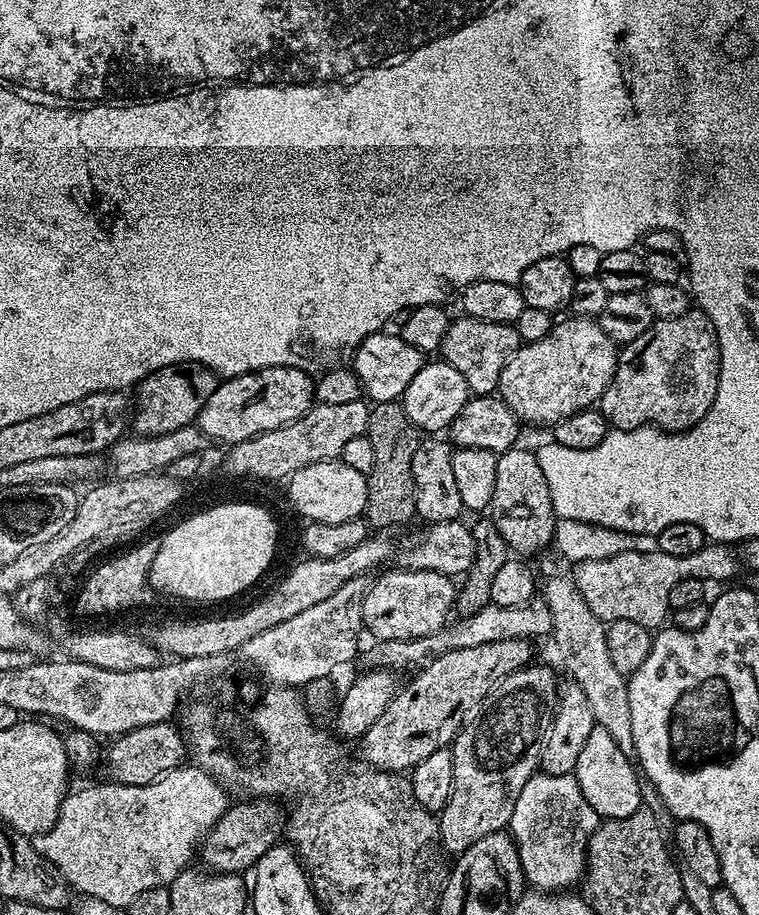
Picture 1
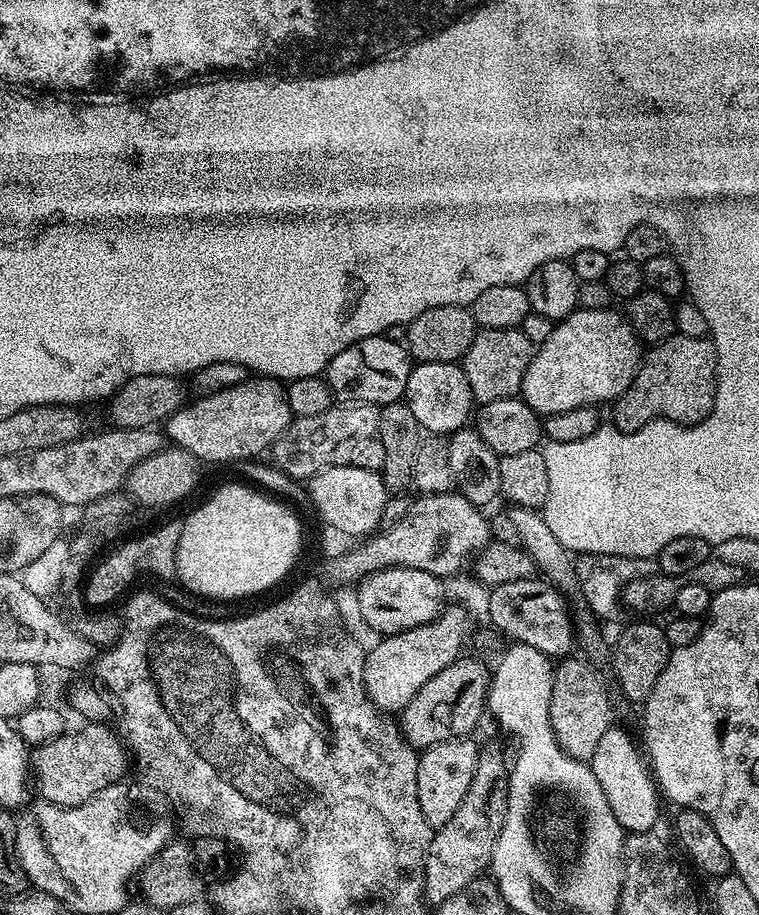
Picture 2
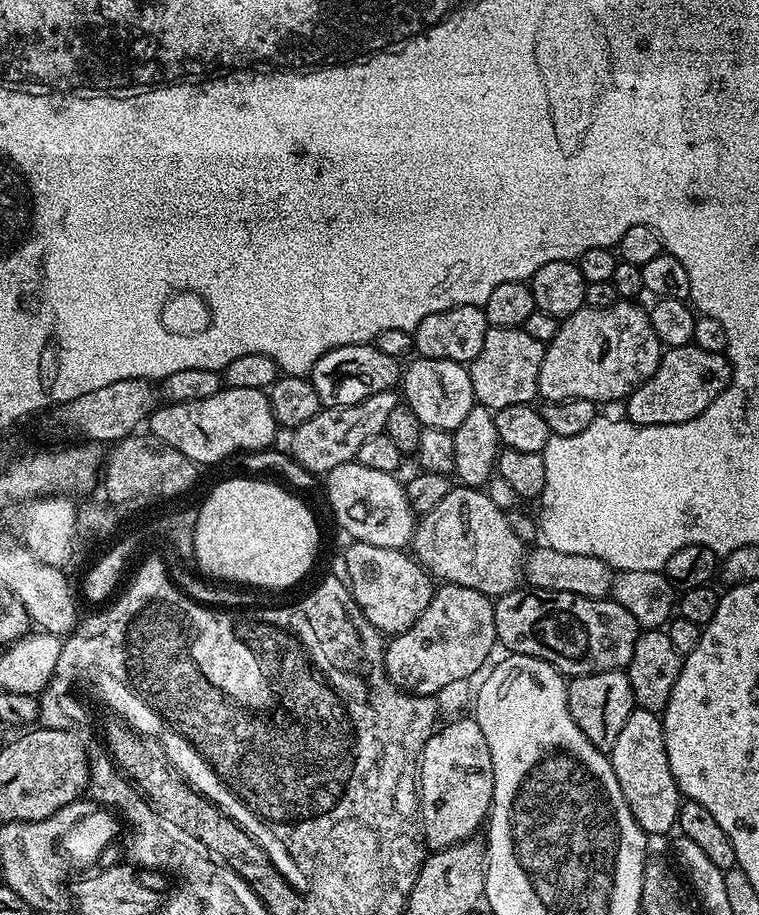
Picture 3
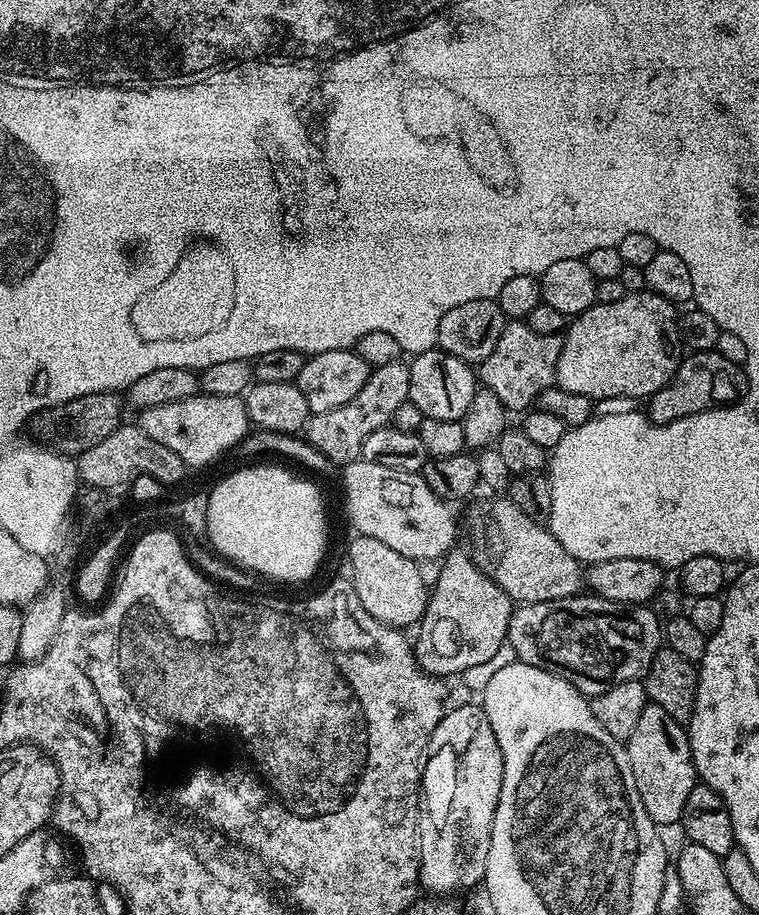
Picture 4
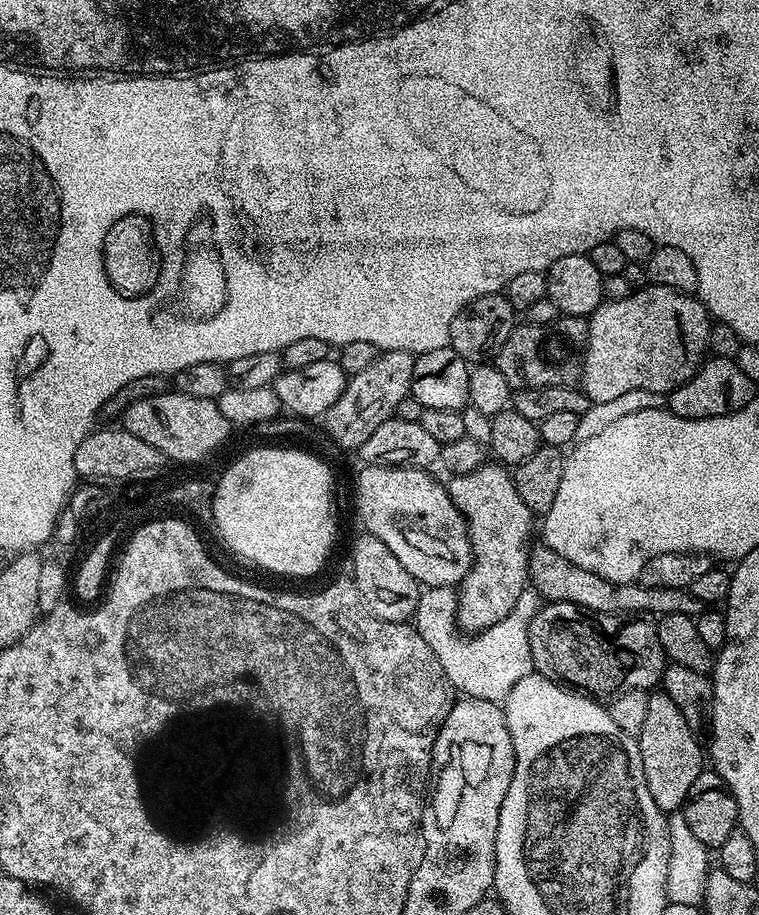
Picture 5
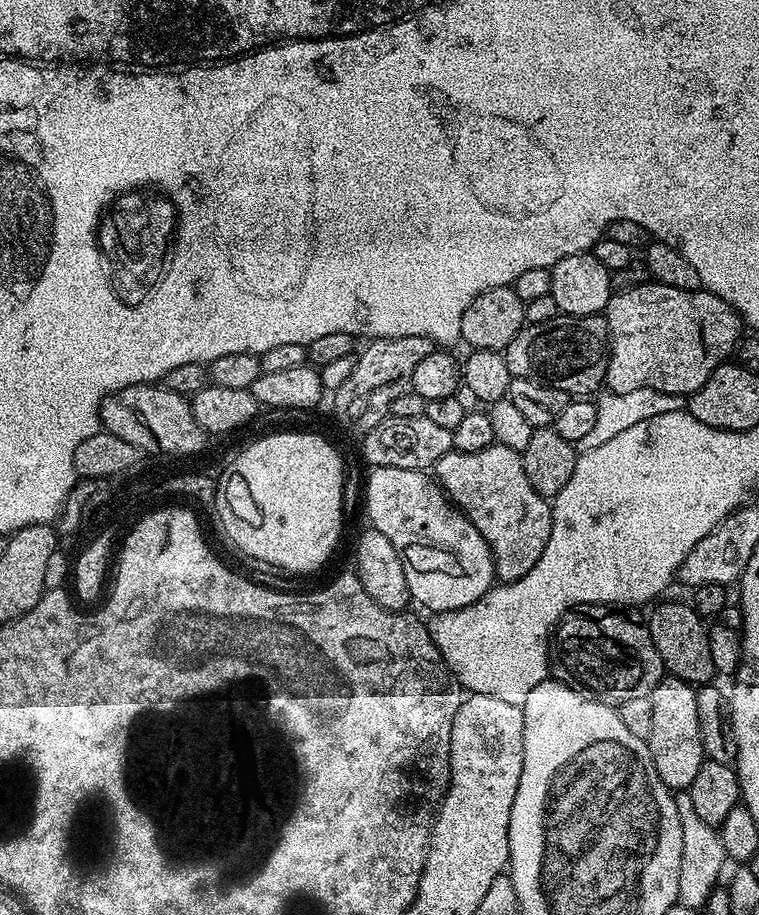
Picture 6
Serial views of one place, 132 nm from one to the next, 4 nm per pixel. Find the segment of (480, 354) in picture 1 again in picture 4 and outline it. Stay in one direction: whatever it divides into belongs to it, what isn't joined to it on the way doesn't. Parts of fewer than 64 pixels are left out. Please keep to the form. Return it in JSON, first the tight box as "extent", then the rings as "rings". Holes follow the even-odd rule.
{"extent":[478,320,563,414],"rings":[[[508,320],[502,330],[502,338],[498,338],[498,346],[494,346],[490,358],[486,358],[478,365],[479,383],[489,388],[509,413],[516,414],[520,411],[523,413],[535,405],[542,390],[555,385],[556,367],[563,345],[563,335],[534,334],[534,330],[530,330],[527,322]]]}

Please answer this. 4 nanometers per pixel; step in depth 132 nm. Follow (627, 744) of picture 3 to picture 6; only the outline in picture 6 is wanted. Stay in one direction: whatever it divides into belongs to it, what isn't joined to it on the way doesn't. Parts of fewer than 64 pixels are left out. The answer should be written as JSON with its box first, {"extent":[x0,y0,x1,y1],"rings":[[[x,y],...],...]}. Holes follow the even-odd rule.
{"extent":[646,675,706,790],"rings":[[[665,675],[652,691],[651,698],[654,726],[650,729],[650,738],[646,743],[654,762],[654,770],[658,770],[658,778],[662,778],[668,789],[687,790],[706,759],[700,737],[696,688],[676,676]]]}

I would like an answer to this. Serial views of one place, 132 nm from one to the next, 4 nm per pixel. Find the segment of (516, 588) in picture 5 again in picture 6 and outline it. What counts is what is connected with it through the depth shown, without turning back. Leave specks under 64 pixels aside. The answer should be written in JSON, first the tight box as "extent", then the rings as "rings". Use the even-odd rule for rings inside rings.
{"extent":[434,444,552,584],"rings":[[[491,444],[486,450],[477,452],[450,451],[434,466],[434,479],[444,489],[449,500],[467,516],[468,520],[486,538],[492,551],[492,561],[496,567],[496,580],[505,584],[513,584],[522,574],[530,574],[530,569],[538,558],[542,558],[542,550],[546,550],[546,542],[550,538],[552,525],[552,505],[545,497],[530,486],[530,478],[526,478],[523,455],[510,450],[501,444]]]}

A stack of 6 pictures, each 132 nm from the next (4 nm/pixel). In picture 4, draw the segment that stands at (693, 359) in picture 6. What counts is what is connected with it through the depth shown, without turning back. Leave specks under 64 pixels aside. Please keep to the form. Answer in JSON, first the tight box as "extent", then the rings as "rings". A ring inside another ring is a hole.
{"extent":[555,292,682,402],"rings":[[[630,292],[618,302],[593,304],[567,325],[563,333],[564,345],[556,367],[555,387],[570,390],[570,394],[582,394],[593,402],[602,398],[653,396],[678,370],[682,359],[678,308],[657,292]]]}

